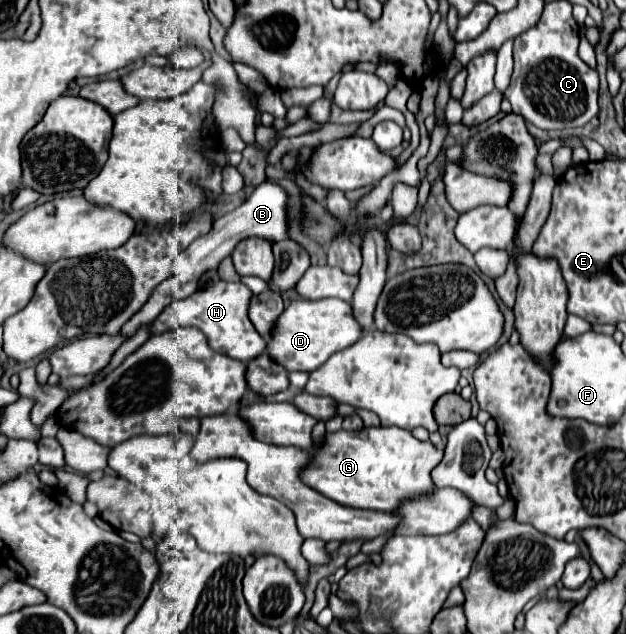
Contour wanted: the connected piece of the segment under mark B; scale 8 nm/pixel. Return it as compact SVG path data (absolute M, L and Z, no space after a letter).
M269 178L265 182L261 182L253 194L239 206L235 208L233 212L217 218L213 222L213 228L197 238L193 244L189 244L175 260L173 260L173 276L179 278L181 284L187 284L191 280L199 280L207 270L213 270L219 266L219 262L231 254L231 250L235 248L235 244L243 238L249 238L249 236L259 236L259 238L265 238L265 240L285 240L289 238L289 218L287 218L287 202L289 202L289 192L271 182Z

